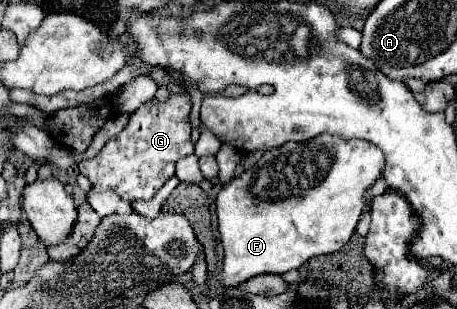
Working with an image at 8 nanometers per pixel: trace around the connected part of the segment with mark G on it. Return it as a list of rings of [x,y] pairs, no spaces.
[[[170,94],[164,102],[156,98],[144,102],[130,114],[126,128],[110,138],[98,156],[78,164],[80,174],[98,188],[112,188],[124,200],[150,200],[176,172],[176,162],[194,152],[190,140],[190,94]]]

